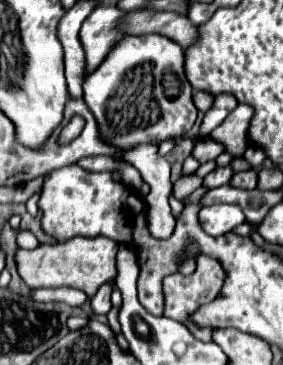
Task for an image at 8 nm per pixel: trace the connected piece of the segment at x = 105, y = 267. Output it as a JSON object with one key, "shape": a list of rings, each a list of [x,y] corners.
{"shape":[[[74,237],[64,243],[42,243],[36,249],[16,249],[18,275],[28,287],[76,287],[94,297],[98,287],[116,277],[118,243],[108,237]]]}

